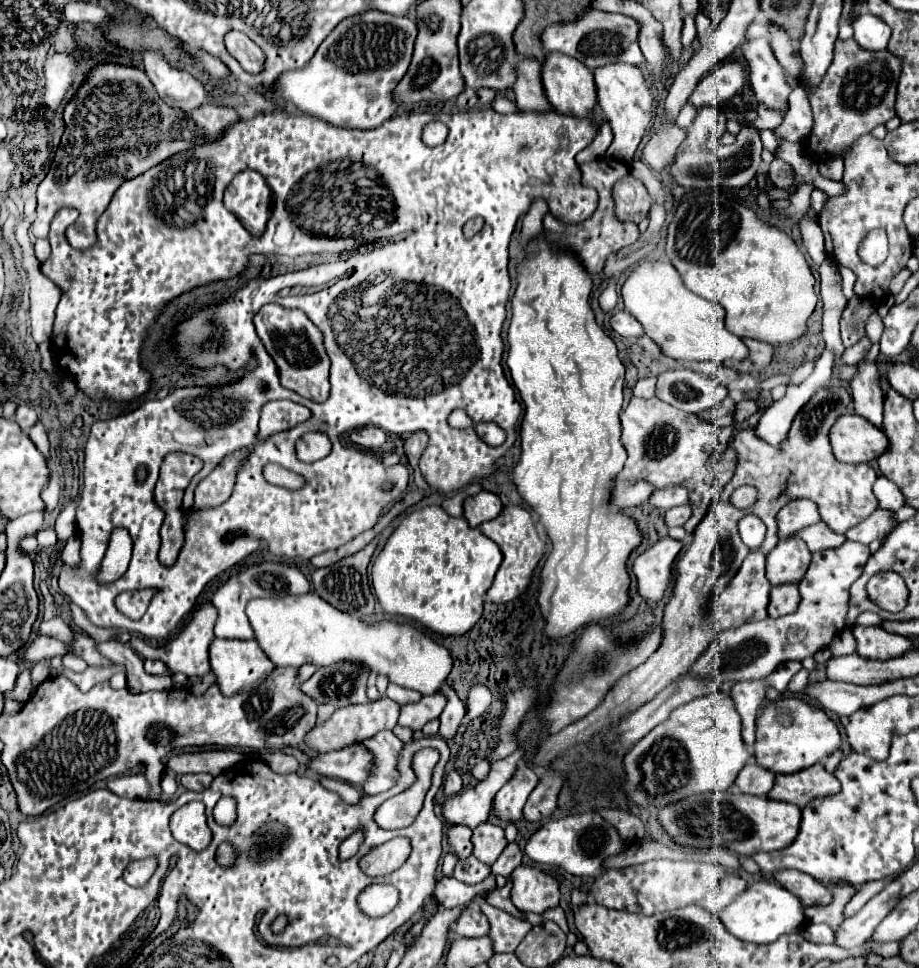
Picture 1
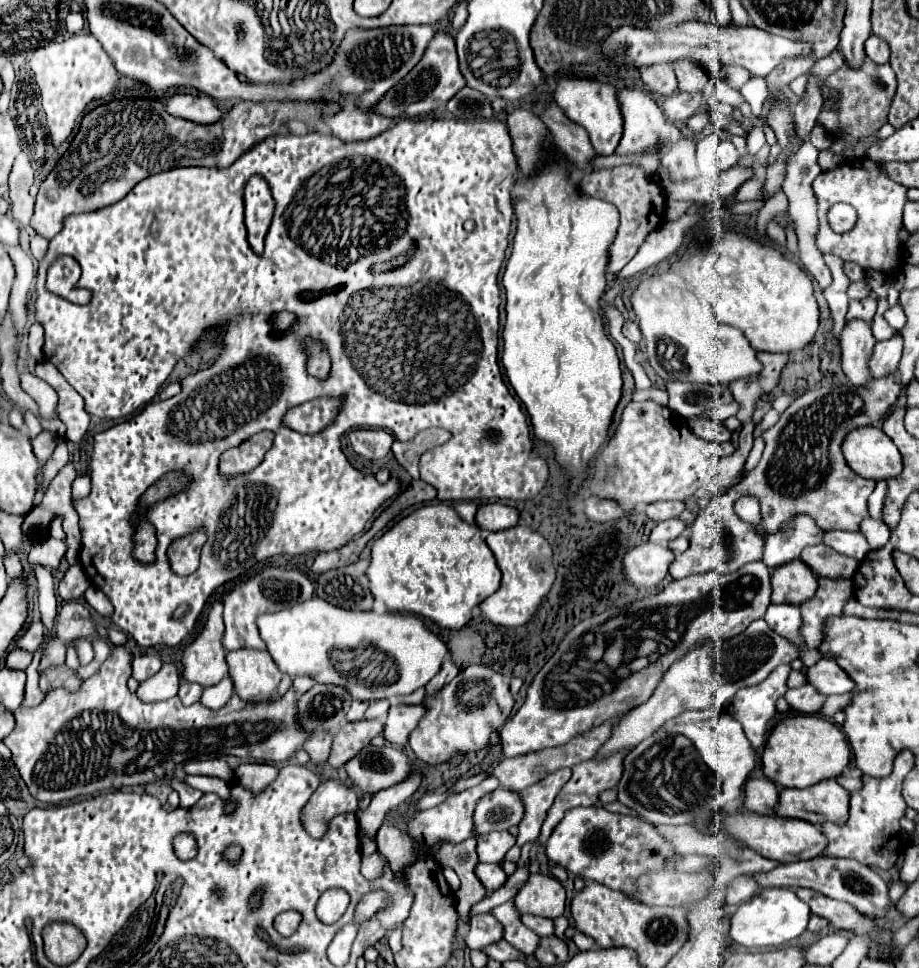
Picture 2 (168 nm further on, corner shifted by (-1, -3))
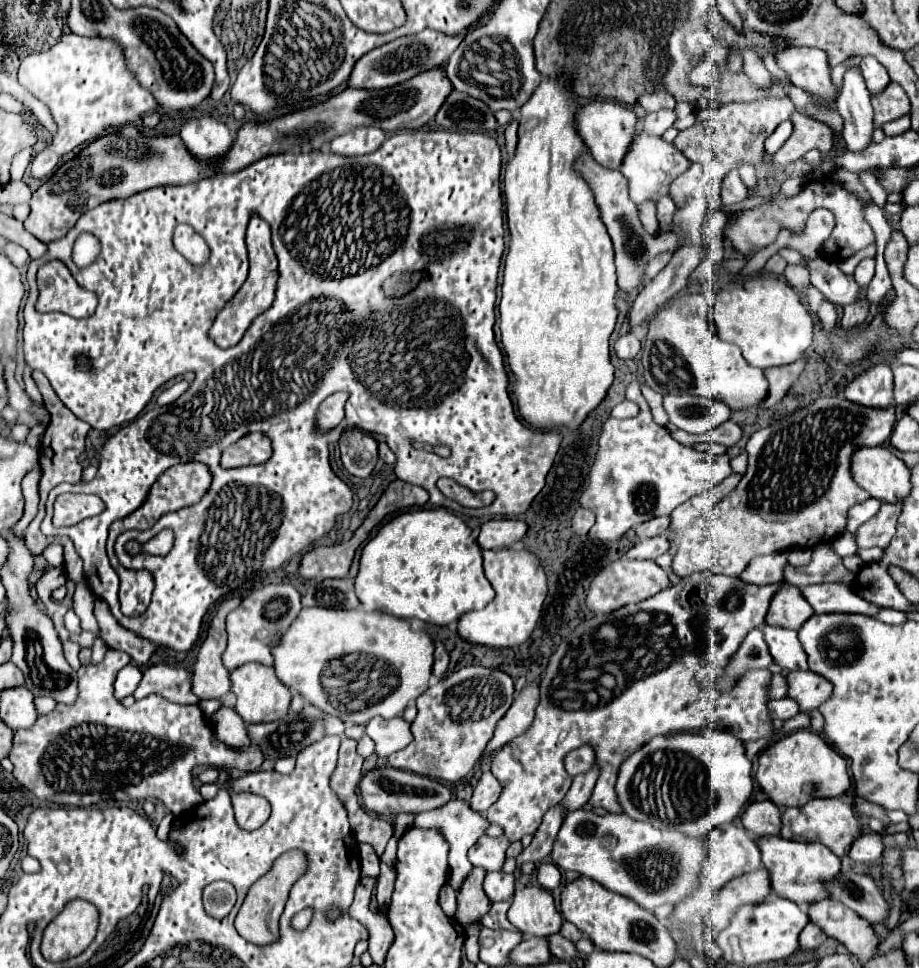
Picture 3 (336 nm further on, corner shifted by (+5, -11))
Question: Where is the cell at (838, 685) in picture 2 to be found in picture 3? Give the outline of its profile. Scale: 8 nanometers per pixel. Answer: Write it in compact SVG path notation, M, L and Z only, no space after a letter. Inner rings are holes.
M806 670L806 672L788 672L788 696L796 700L802 708L802 712L816 710L822 700L830 698L830 682L822 680L822 676Z

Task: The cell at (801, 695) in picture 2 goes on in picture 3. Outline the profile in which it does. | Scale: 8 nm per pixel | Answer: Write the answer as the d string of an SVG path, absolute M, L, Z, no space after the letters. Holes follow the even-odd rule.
M790 698L770 700L768 708L770 708L770 716L772 718L780 718L780 720L790 720L790 718L794 718L800 712L796 700L790 700Z

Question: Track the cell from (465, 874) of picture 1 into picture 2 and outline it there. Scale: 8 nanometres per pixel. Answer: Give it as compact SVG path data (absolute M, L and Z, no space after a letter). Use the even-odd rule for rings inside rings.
M478 864L476 866L476 874L480 876L480 880L488 888L488 892L494 892L500 886L504 886L504 882L508 878L500 864Z

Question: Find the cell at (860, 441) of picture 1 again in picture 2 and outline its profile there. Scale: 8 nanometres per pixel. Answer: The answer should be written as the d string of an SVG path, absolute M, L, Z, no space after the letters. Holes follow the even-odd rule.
M870 426L868 430L854 428L846 436L842 444L842 452L848 466L862 478L870 478L878 482L878 480L890 480L902 472L902 458L898 456L898 448L892 444L892 440L888 440L888 436L878 426Z

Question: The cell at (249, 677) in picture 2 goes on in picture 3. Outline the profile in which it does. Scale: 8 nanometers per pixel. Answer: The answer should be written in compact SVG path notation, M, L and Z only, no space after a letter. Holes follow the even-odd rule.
M244 664L230 672L230 682L232 682L232 692L236 694L236 712L242 716L246 722L272 722L282 716L286 716L288 706L290 706L290 690L276 678L274 670L270 666L262 664Z

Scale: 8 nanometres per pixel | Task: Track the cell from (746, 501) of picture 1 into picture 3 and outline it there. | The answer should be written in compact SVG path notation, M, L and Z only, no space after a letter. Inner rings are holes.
M788 550L772 552L770 556L756 556L740 574L750 584L780 584L782 570L788 566Z

